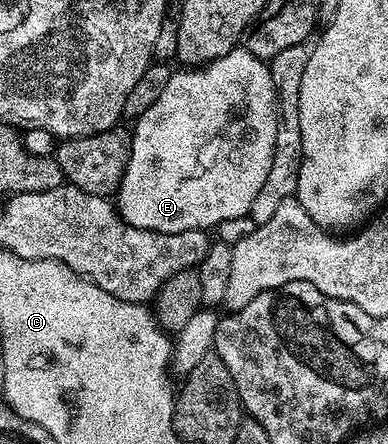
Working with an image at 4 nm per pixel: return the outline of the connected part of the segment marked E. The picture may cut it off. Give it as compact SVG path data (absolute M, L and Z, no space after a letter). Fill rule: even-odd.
M239 47L228 51L228 55L224 55L220 59L209 61L207 65L186 67L181 71L183 73L171 72L168 83L165 84L164 91L160 92L160 97L156 99L156 103L152 104L152 107L149 107L133 122L128 167L124 171L124 179L118 185L116 194L118 216L132 227L144 231L156 231L157 233L175 233L176 231L192 231L193 229L210 231L220 223L224 223L224 219L245 217L249 214L252 202L256 200L256 194L259 193L260 187L264 187L264 179L268 179L268 171L272 167L272 155L276 147L278 96L272 83L269 64L263 58L249 53L245 47Z

